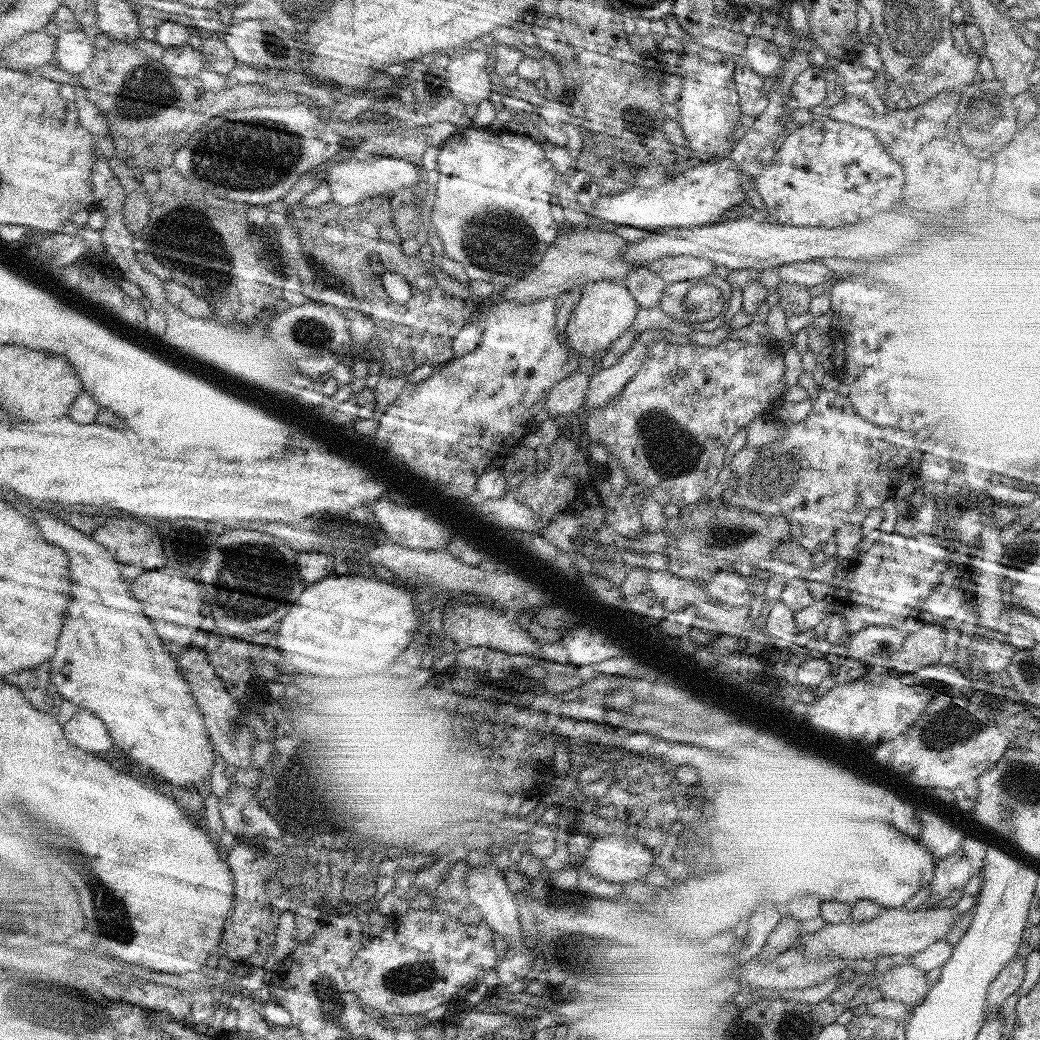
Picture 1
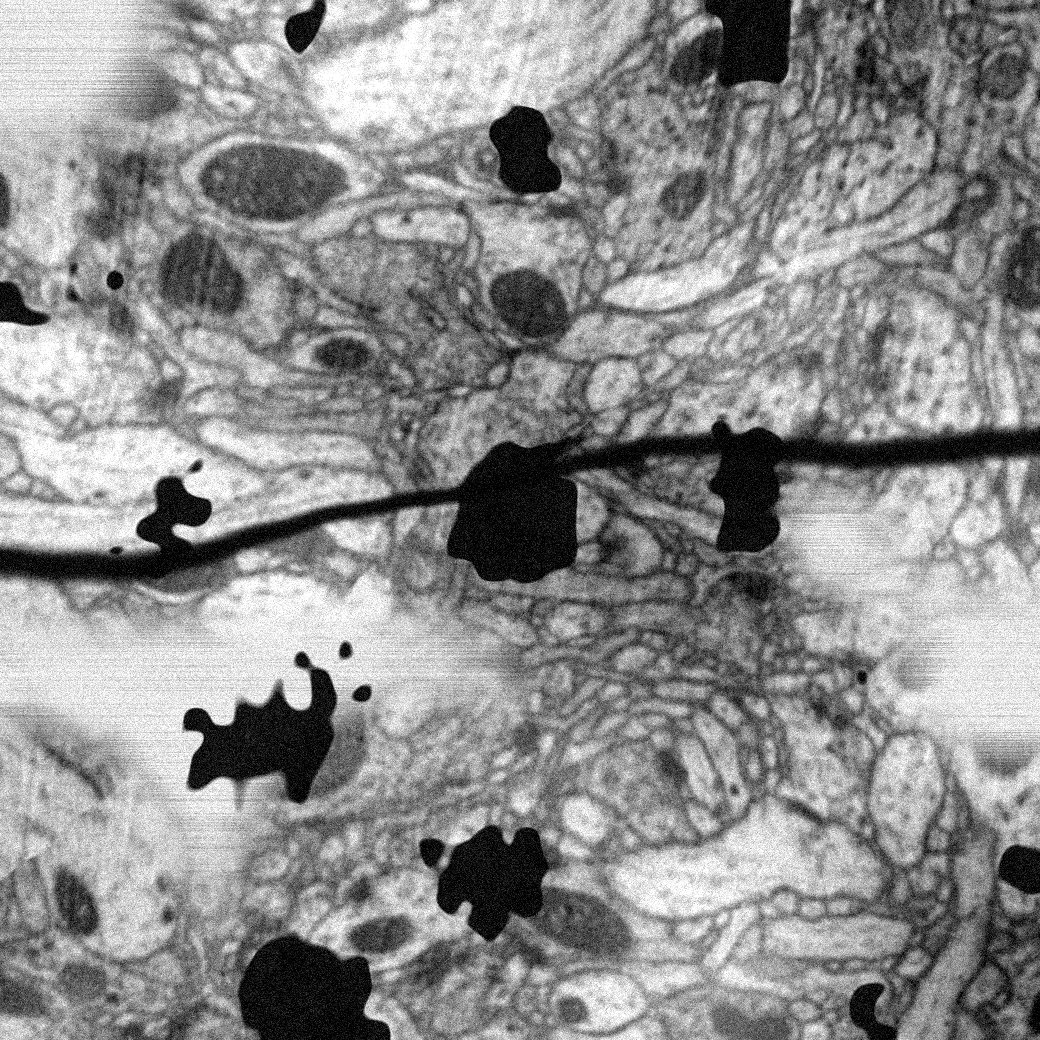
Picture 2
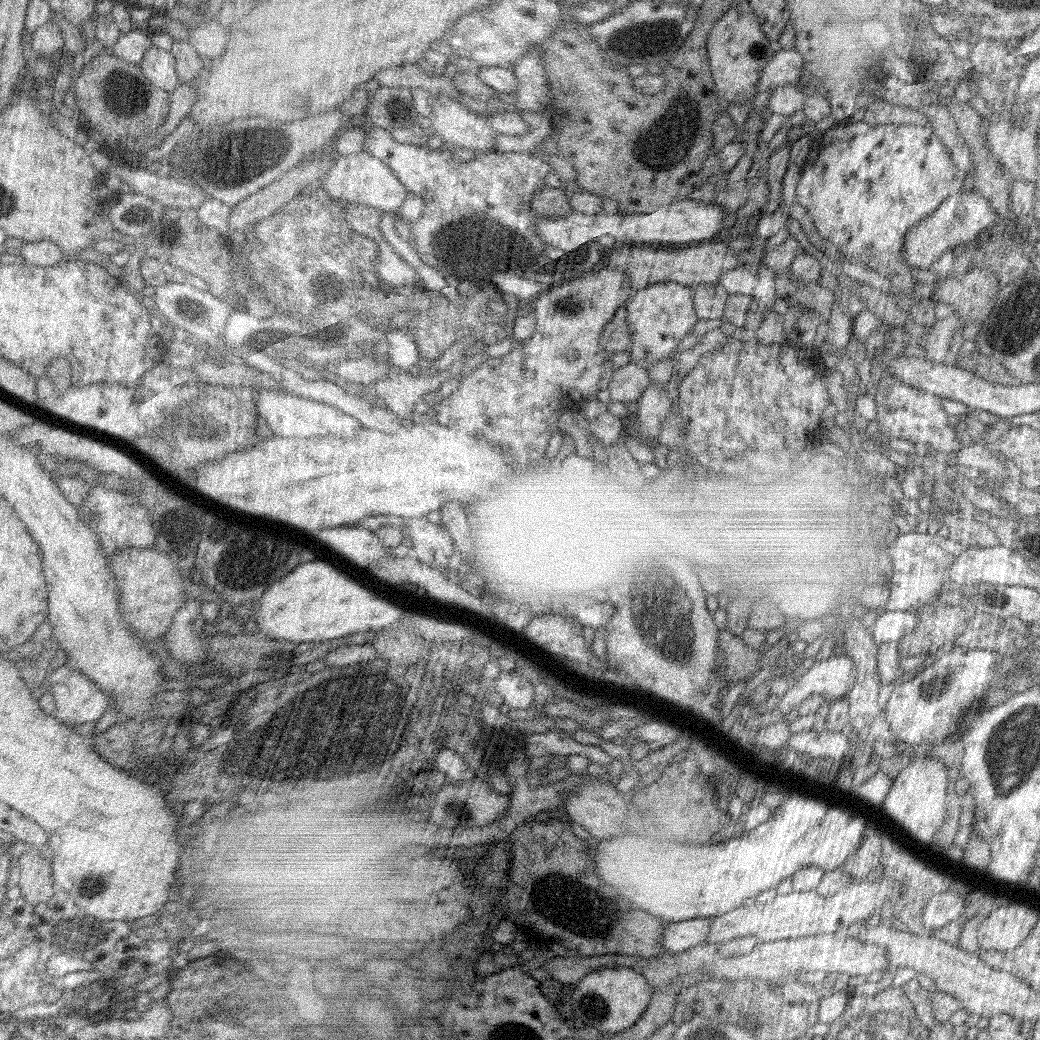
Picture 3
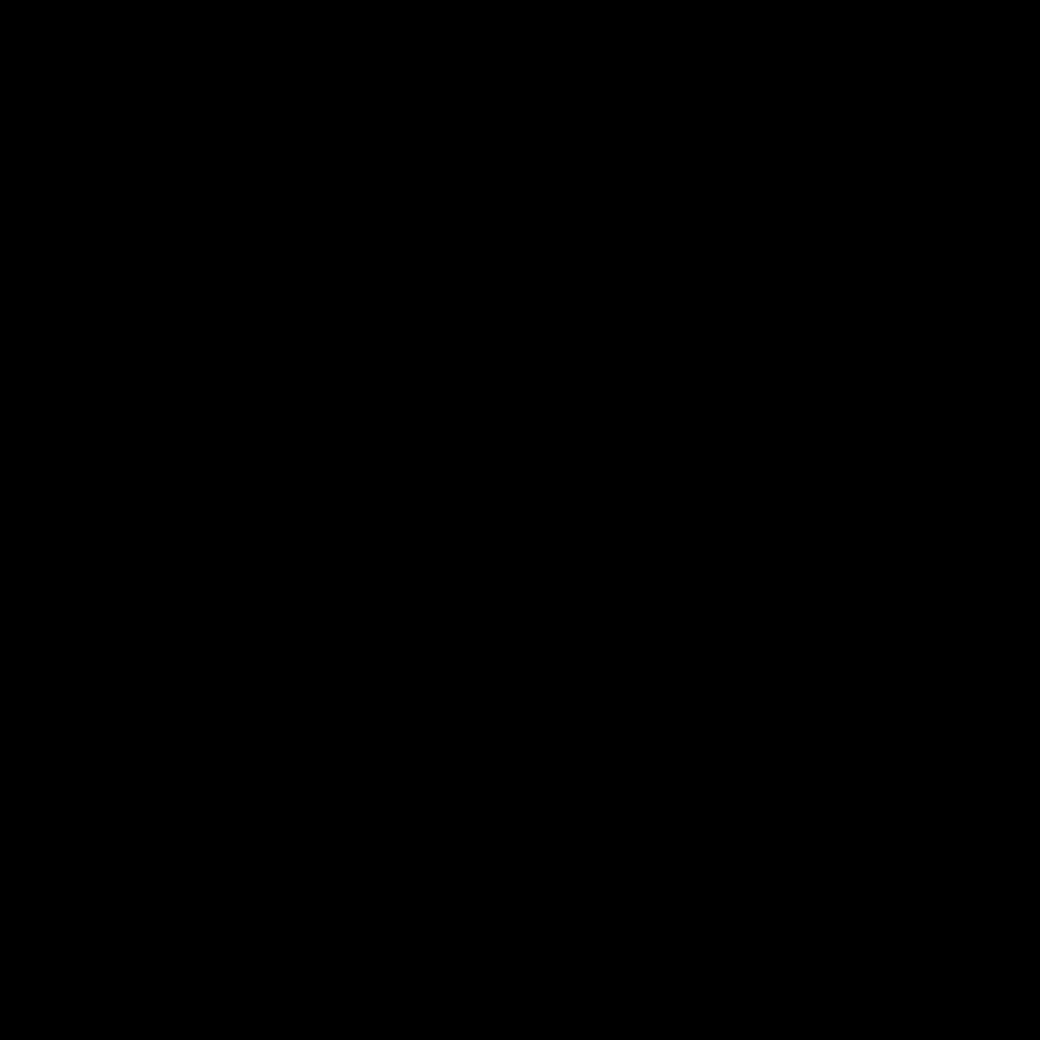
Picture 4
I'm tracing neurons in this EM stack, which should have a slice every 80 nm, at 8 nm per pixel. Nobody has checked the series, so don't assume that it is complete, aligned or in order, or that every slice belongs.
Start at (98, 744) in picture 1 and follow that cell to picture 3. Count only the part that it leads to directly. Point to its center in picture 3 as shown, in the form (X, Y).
(81, 706)

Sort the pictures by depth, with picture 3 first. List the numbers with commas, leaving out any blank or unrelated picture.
3, 2, 1

